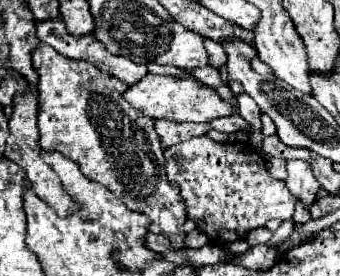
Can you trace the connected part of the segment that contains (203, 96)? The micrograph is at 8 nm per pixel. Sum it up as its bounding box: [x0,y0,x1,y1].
[124,75,236,123]

